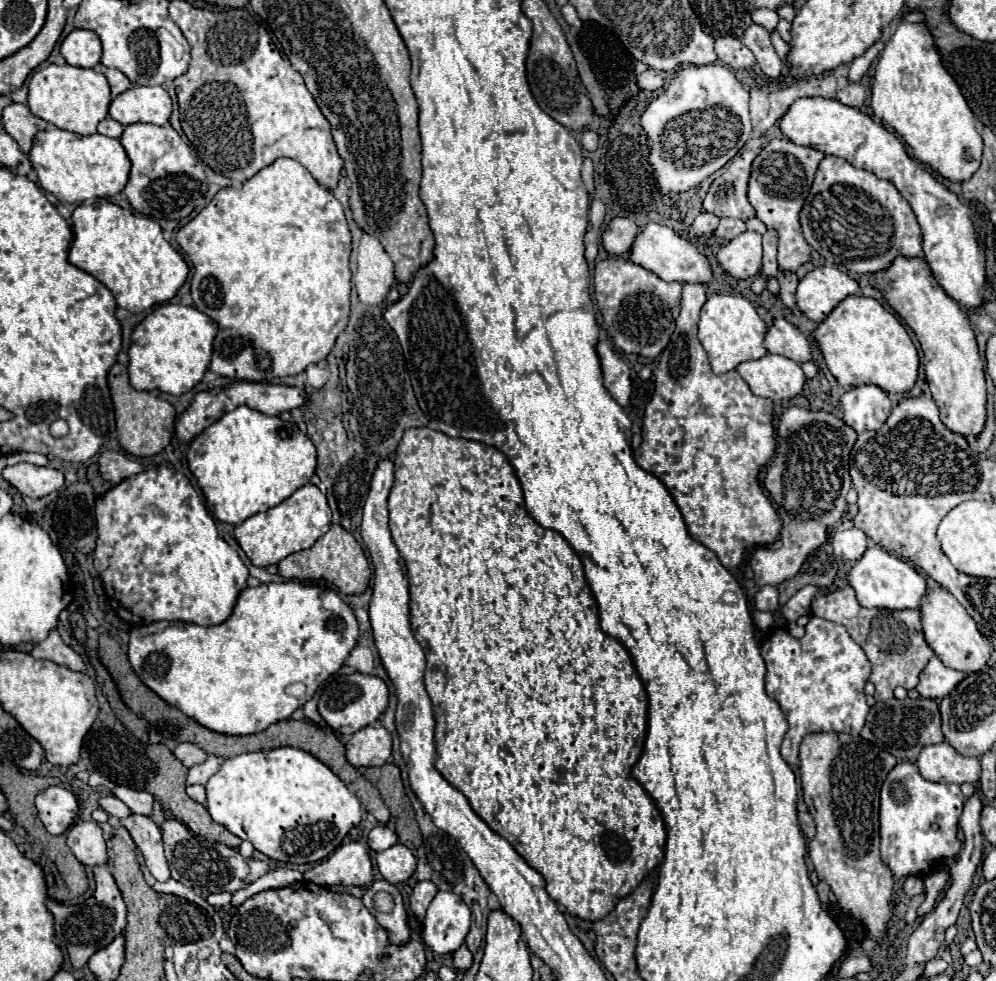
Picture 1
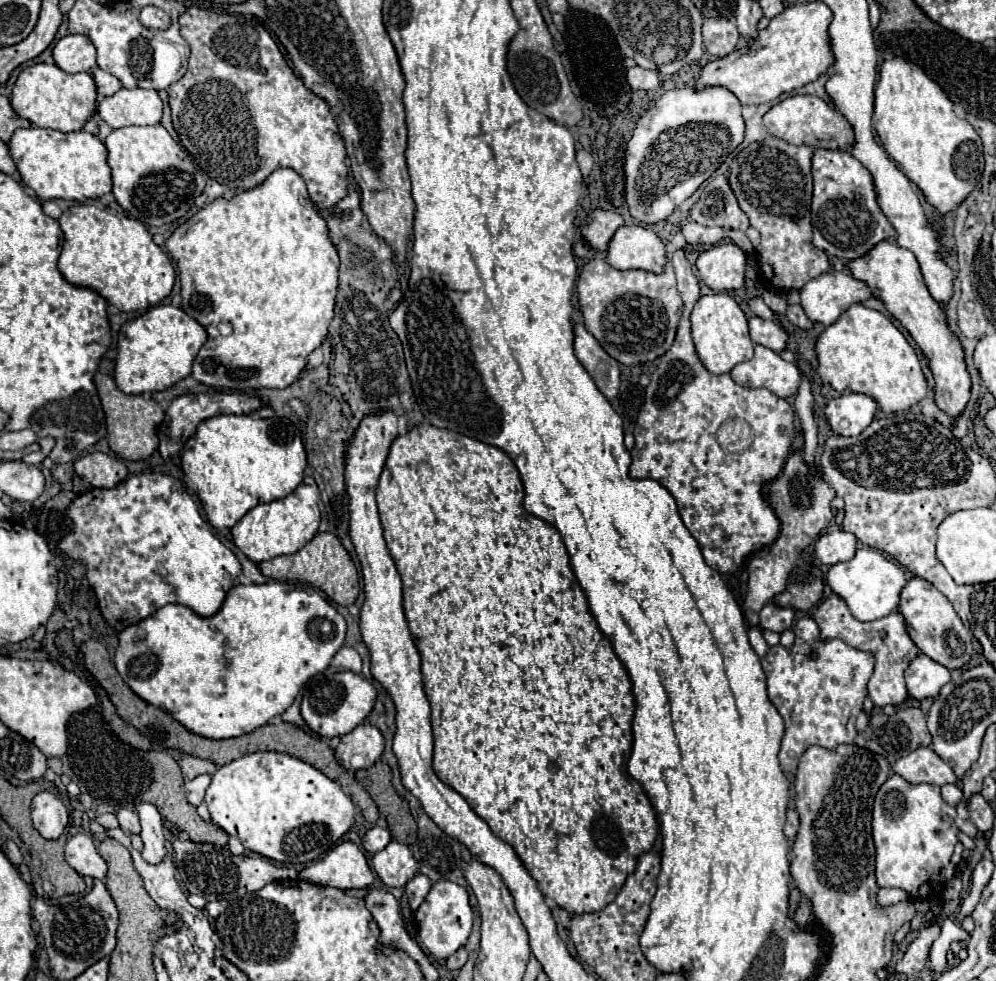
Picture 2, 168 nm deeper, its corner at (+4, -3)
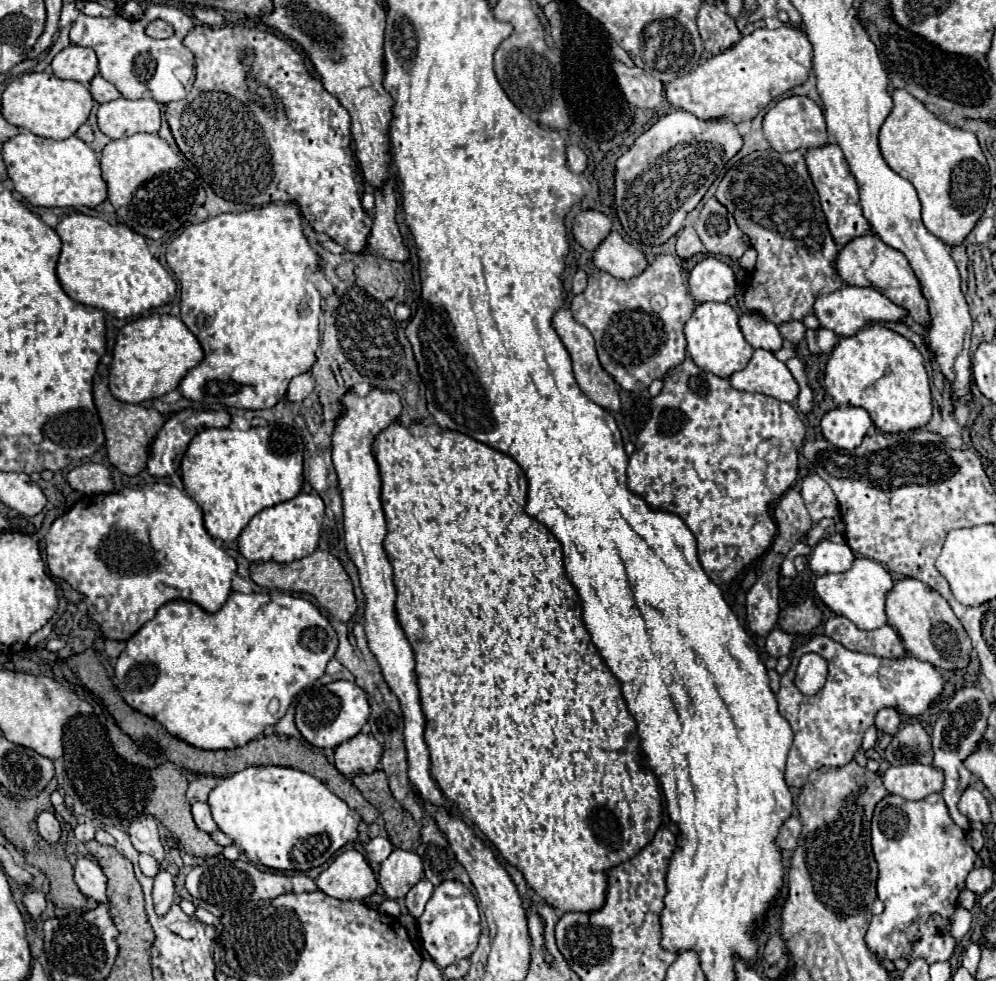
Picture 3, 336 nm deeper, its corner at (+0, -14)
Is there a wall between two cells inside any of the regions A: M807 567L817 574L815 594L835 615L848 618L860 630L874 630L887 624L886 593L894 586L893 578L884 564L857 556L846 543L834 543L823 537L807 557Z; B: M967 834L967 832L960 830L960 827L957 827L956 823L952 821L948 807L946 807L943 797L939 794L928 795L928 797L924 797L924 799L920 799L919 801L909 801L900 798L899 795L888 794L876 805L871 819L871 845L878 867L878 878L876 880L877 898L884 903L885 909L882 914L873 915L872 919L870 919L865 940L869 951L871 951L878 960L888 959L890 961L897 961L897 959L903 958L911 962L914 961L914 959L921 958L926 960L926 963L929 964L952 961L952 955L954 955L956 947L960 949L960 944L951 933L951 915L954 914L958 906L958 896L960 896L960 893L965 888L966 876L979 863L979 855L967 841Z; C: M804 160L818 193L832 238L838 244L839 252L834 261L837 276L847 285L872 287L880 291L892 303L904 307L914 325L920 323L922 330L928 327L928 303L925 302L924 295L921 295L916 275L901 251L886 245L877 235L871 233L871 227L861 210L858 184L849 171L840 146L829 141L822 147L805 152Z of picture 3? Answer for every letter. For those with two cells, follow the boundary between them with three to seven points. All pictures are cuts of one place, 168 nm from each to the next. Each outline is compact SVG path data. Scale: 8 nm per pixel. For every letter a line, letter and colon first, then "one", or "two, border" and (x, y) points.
A: two, border (856, 555), (846, 570), (818, 576)
B: one
C: two, border (870, 233), (851, 238), (839, 248)

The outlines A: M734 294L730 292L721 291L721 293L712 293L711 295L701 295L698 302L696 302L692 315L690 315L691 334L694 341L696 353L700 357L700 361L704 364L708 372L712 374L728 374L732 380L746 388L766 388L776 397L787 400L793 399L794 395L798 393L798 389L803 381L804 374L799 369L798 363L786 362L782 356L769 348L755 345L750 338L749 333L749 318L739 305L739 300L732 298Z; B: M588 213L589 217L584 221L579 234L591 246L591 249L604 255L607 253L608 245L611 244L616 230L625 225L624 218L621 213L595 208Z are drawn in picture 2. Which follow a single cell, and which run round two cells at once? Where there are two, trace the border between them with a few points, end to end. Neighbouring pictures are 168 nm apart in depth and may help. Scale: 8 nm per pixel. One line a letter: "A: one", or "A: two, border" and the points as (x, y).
A: two, border (755, 345), (753, 355), (749, 359), (738, 363), (730, 372)
B: one

